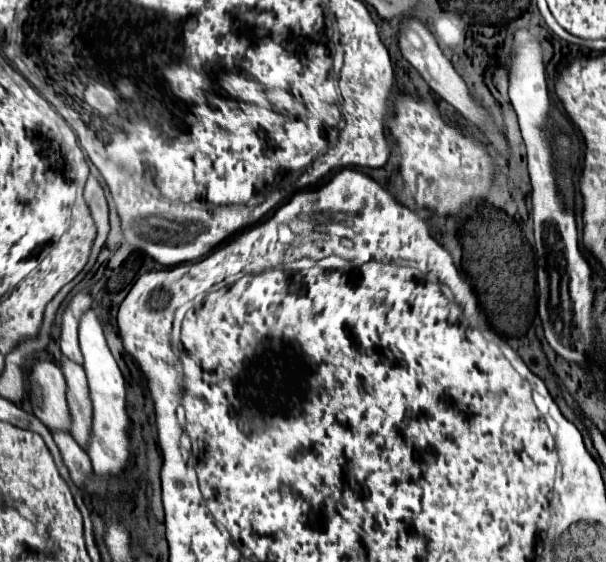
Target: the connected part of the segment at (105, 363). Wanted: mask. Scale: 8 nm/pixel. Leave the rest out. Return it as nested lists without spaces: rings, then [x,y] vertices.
[[[88,309],[78,327],[78,337],[80,337],[80,351],[84,357],[84,369],[88,377],[88,389],[90,389],[90,401],[94,409],[92,417],[92,431],[90,431],[90,441],[86,447],[86,453],[92,461],[94,473],[96,475],[110,475],[110,473],[120,473],[128,465],[130,449],[128,449],[128,425],[130,419],[126,415],[126,391],[124,391],[124,377],[118,369],[116,359],[112,357],[102,325],[92,309]]]

